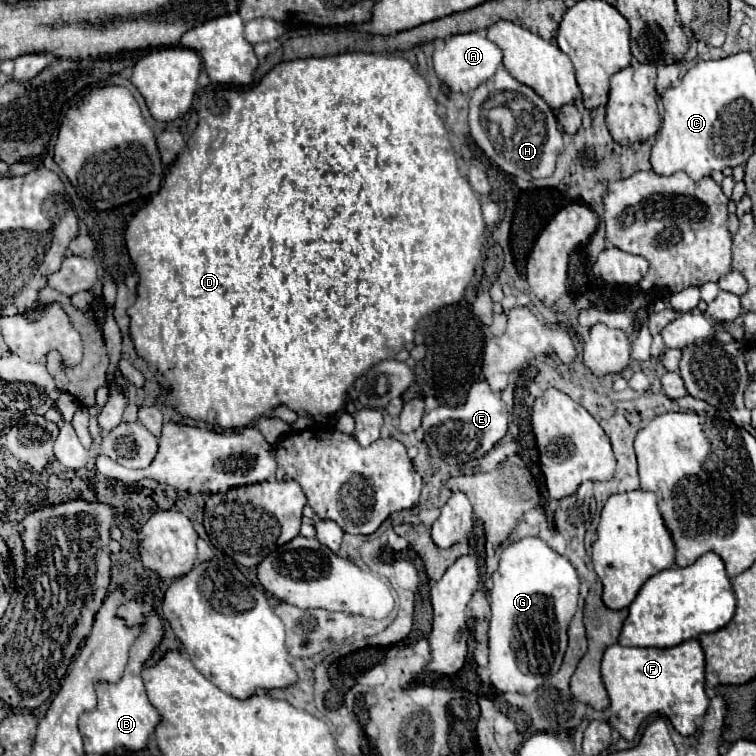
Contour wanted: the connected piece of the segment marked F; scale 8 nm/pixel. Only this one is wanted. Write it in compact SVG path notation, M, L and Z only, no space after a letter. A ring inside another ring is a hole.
M696 639L664 649L622 647L614 643L604 651L600 671L610 697L608 723L626 741L632 741L638 725L654 713L666 715L680 735L692 735L696 731L696 717L708 709L708 697L704 693L704 651Z

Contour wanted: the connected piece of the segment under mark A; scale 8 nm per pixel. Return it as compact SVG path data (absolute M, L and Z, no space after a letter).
M460 33L446 39L446 43L434 53L434 71L452 91L468 93L474 91L480 83L488 81L498 65L502 63L502 51L496 43L492 43L486 35L480 33Z

